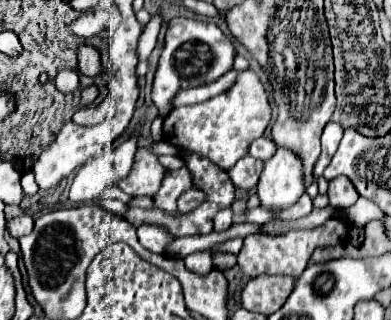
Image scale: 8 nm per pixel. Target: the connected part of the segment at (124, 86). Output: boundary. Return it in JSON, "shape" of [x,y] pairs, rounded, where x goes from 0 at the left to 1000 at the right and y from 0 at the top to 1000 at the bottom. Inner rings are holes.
{"shape":[[[307,78],[292,109],[276,122],[276,172],[281,172],[281,253],[276,253],[276,366],[240,397],[205,397],[184,378],[174,378],[153,416],[138,428],[133,453],[123,453],[123,466],[113,466],[113,478],[102,478],[102,491],[92,497],[82,534],[92,547],[92,572],[102,591],[123,597],[133,584],[143,584],[159,559],[169,559],[194,522],[225,509],[230,497],[240,497],[251,484],[256,466],[266,466],[276,447],[286,447],[292,434],[302,434],[317,403],[327,397],[348,316],[353,316],[353,241],[348,241],[348,141],[353,141],[353,116],[358,116],[358,91],[363,78]]]}

